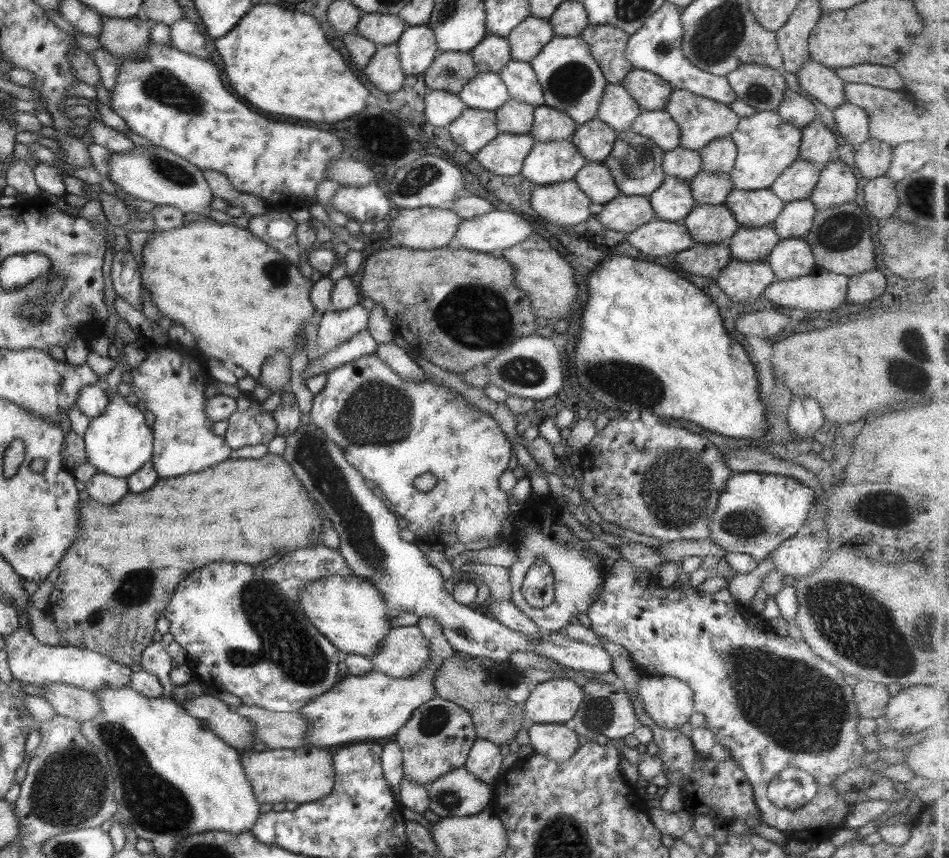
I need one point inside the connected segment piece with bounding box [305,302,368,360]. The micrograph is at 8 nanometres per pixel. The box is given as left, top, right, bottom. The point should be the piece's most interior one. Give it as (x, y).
(335, 327)

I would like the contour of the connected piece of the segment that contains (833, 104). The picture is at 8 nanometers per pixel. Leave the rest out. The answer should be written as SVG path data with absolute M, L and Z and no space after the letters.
M811 58L795 72L797 84L815 100L831 111L841 106L844 100L844 82L833 74L831 68L815 62Z

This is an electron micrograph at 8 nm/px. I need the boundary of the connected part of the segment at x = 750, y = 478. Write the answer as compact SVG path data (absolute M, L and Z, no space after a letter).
M755 471L732 472L724 482L716 509L709 518L709 538L725 554L749 554L759 563L783 540L795 536L797 530L803 527L812 498L812 489L787 475Z

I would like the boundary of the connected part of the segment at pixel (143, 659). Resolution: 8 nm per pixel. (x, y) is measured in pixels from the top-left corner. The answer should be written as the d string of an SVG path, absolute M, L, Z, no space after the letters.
M151 642L149 646L141 651L140 661L138 664L144 671L156 676L163 687L163 696L171 698L171 690L173 689L170 683L168 674L171 668L172 658L167 655L167 652L159 642Z

